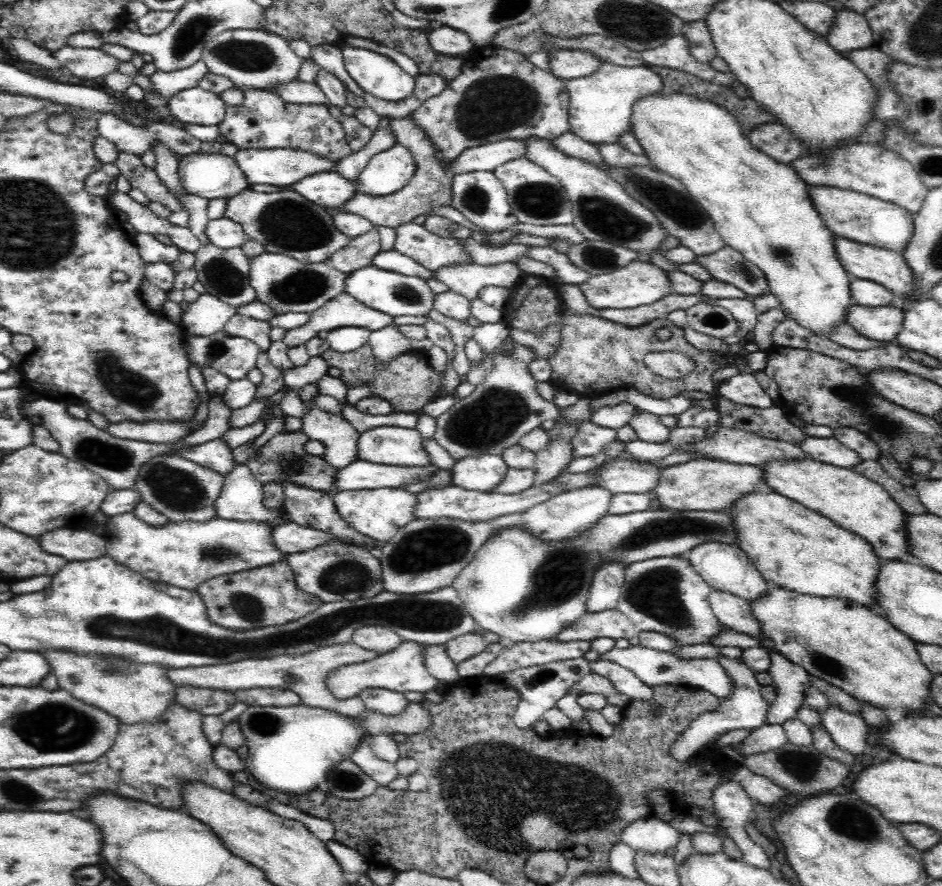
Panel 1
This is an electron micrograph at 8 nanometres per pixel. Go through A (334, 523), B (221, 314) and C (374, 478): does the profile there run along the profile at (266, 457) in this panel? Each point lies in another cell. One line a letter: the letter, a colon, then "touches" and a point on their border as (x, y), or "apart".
A: touches (302, 485)
B: apart
C: touches (333, 483)

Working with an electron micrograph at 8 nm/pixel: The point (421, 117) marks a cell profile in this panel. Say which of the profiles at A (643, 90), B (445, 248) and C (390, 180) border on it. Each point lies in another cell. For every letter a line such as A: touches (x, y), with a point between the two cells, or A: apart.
A: touches (568, 103)
B: apart
C: apart

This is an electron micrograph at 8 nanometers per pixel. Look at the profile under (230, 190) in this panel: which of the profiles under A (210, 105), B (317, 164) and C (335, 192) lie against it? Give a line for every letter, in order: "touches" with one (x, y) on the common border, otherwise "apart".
A: apart
B: touches (241, 171)
C: apart

